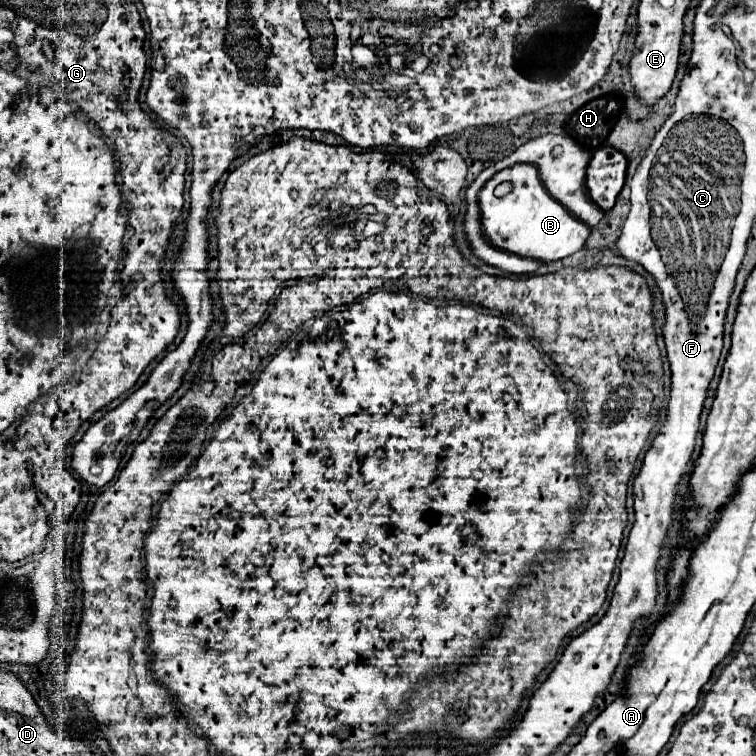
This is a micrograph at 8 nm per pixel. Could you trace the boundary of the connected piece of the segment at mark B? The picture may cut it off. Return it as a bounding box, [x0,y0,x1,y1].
[478,164,590,264]

